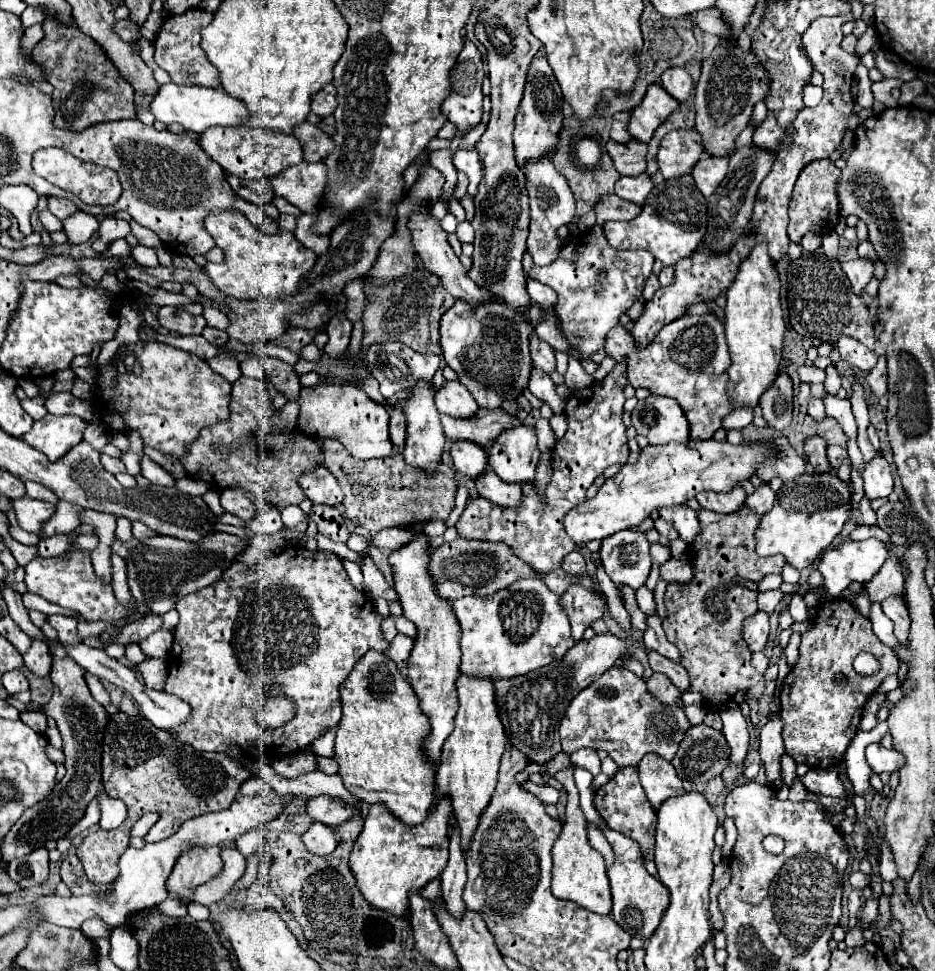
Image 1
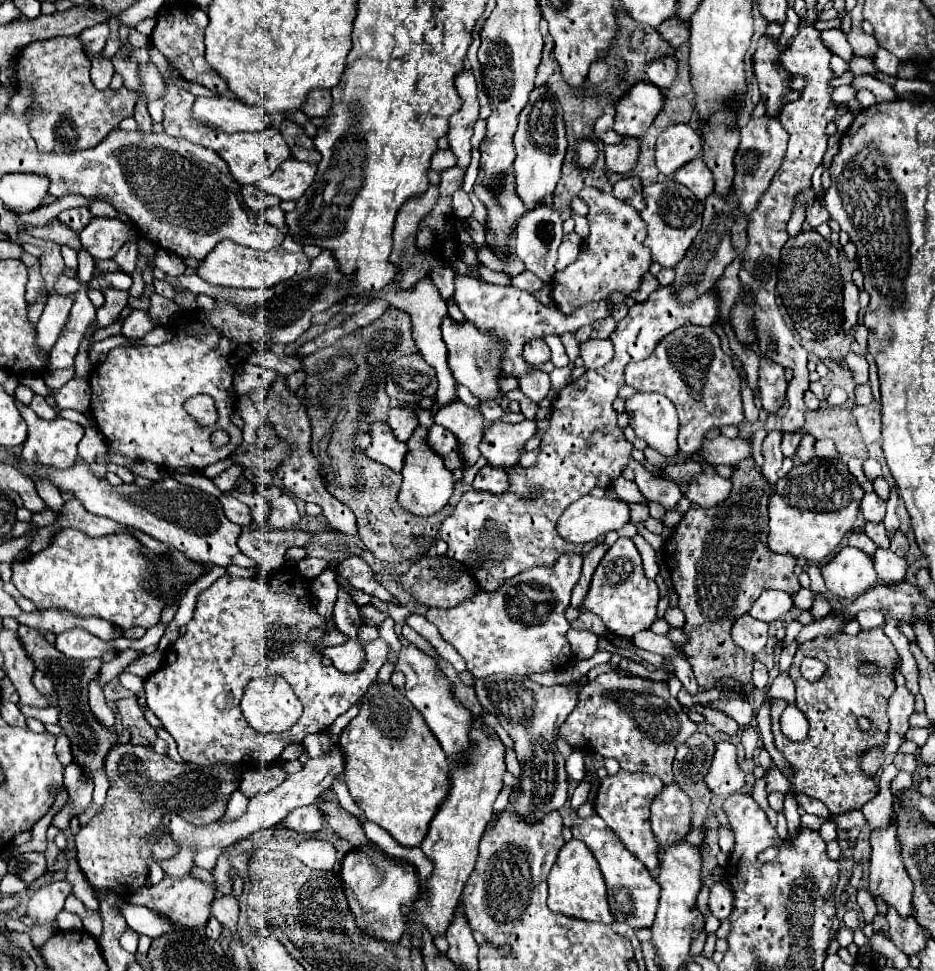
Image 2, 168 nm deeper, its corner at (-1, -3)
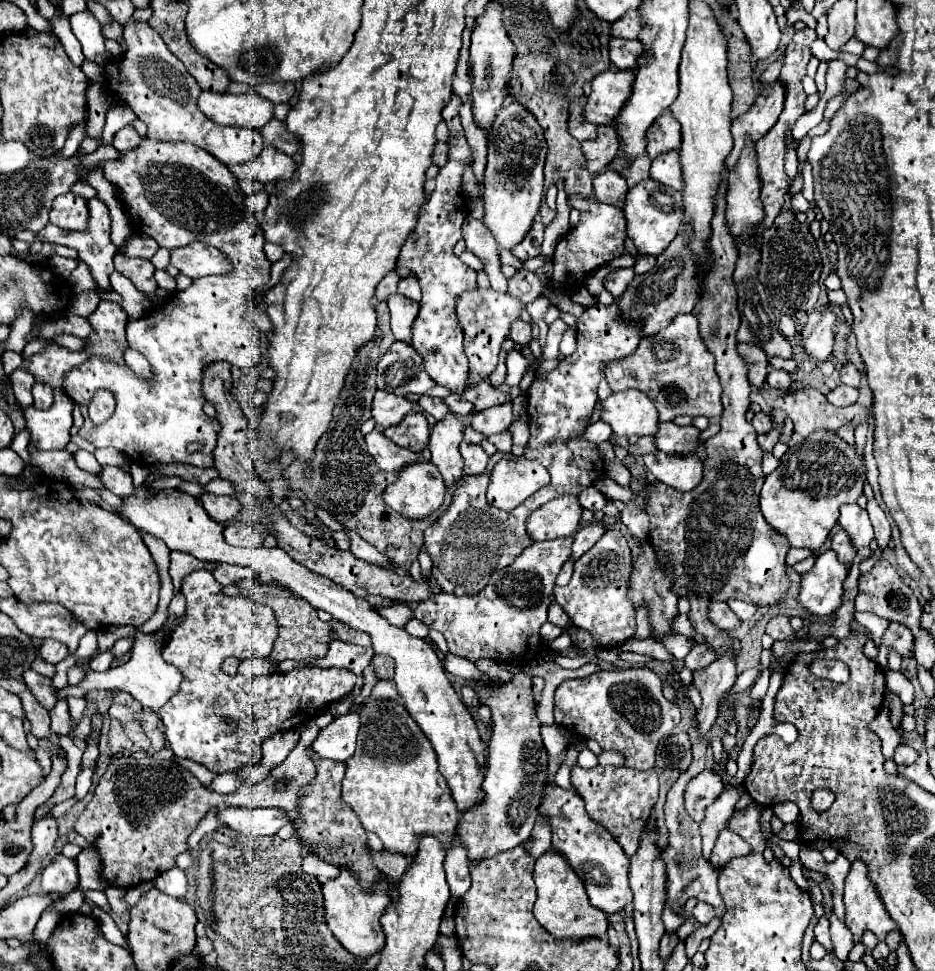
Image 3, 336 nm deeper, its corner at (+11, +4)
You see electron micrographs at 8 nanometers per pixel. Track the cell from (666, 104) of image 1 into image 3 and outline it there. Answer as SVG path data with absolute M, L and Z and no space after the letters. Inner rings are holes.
M606 70L592 80L592 92L582 110L584 120L592 124L612 124L612 118L624 106L632 92L634 72L630 70Z

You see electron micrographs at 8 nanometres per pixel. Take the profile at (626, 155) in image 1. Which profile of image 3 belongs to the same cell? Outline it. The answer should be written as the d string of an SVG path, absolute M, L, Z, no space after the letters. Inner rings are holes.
M598 126L596 132L596 140L582 144L582 152L586 156L586 170L590 172L604 170L614 160L620 146L614 126Z

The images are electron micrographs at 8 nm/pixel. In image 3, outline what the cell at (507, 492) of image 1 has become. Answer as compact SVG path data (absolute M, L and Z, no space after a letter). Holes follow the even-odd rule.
M462 440L460 454L464 458L464 474L478 476L478 474L482 474L486 470L488 454L482 450L482 446L476 446L476 444L470 444L470 442Z

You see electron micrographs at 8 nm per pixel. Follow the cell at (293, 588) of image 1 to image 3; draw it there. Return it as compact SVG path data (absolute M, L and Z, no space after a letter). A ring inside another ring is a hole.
M208 570L190 572L182 580L182 594L186 596L186 620L172 632L162 652L162 658L182 672L182 684L176 696L168 700L158 712L166 726L168 744L178 758L194 760L214 774L236 772L244 766L262 760L262 742L266 738L274 736L276 732L284 732L314 720L322 712L322 708L352 692L356 682L354 672L346 668L308 668L308 666L290 670L282 676L264 676L264 680L262 678L256 680L256 685L249 685L249 695L241 691L232 691L232 676L216 676L216 670L220 668L226 656L246 660L246 658L266 658L272 652L272 644L276 640L276 620L272 610L268 610L268 606L264 604L256 604L250 598L230 598L222 594L222 586L214 580L212 572ZM228 718L236 720L238 726L230 726L226 722Z

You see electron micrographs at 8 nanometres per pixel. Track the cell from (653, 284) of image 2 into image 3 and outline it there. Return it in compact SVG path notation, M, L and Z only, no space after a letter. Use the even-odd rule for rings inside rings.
M632 268L612 270L612 272L604 278L604 288L606 288L614 298L618 298L618 296L626 290L628 282L632 280L632 276L634 276L634 270L632 270Z

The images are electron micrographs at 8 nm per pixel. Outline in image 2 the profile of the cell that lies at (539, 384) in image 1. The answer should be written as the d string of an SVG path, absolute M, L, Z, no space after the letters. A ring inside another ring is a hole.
M468 275L454 277L454 303L460 307L464 317L474 323L482 331L492 331L500 339L508 343L506 357L504 357L504 373L512 377L522 377L532 371L532 365L524 359L524 345L532 339L540 339L544 335L562 335L562 333L576 333L584 325L592 325L610 315L608 305L582 305L578 313L564 315L556 307L546 307L536 301L530 293L518 287L500 287L480 279L472 279Z

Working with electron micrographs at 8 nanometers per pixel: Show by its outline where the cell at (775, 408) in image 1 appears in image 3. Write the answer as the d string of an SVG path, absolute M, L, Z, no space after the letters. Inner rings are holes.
M740 342L738 344L738 354L744 358L746 366L748 366L748 382L754 388L762 388L766 382L766 374L768 374L768 356L764 354L762 348L758 348L756 344L750 342Z

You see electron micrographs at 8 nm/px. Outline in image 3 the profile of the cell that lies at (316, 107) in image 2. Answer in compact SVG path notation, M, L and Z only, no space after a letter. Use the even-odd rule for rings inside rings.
M274 82L274 84L260 84L256 88L256 92L264 98L268 98L270 102L274 104L280 104L280 102L290 102L294 92L296 92L296 84L292 82Z

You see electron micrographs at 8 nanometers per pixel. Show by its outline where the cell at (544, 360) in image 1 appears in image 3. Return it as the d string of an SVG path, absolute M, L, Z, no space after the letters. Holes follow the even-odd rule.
M524 320L512 322L512 326L510 326L510 338L512 338L518 346L528 346L528 342L532 340L530 324L526 324Z

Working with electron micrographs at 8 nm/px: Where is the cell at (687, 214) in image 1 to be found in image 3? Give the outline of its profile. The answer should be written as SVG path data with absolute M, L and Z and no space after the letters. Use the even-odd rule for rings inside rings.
M652 178L642 180L628 190L624 216L626 216L626 234L628 238L632 238L638 252L658 256L666 250L666 246L676 238L680 230L680 192Z

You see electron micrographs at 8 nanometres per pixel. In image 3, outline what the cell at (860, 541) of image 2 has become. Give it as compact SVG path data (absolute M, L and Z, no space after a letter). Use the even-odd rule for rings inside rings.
M838 530L838 532L832 536L830 550L836 552L838 560L840 560L844 566L850 566L850 562L852 562L854 556L856 556L854 550L852 550L852 544L848 542L848 536L846 536L842 530Z

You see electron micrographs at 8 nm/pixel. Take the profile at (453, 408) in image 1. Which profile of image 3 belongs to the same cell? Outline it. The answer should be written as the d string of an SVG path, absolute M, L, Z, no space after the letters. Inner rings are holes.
M448 412L444 420L440 420L430 436L430 452L432 452L432 464L440 470L446 488L456 484L462 478L462 464L460 458L460 442L462 442L464 426L456 418L456 414Z

